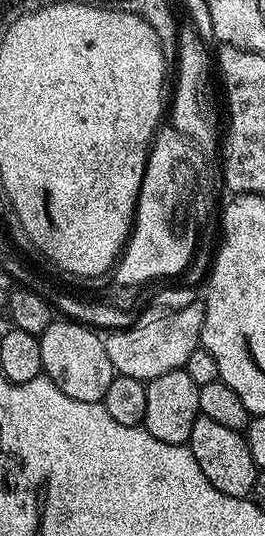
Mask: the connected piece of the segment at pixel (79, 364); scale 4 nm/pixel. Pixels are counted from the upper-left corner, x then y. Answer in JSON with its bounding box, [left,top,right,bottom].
[39,318,114,402]

